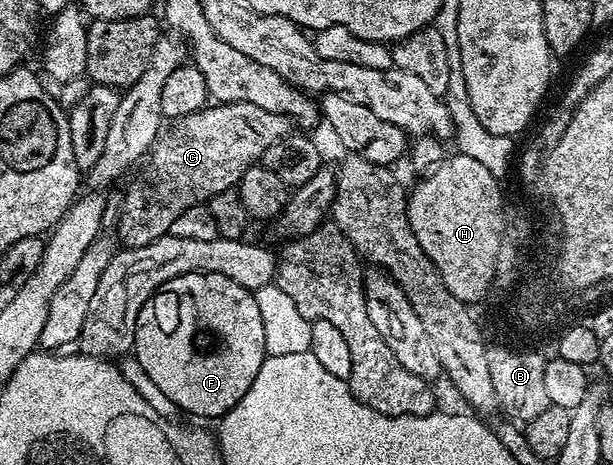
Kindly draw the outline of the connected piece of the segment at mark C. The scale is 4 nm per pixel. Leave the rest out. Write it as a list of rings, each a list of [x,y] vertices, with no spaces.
[[[251,103],[207,105],[171,127],[174,128],[167,130],[149,152],[150,176],[146,183],[128,188],[122,199],[118,239],[123,248],[152,245],[152,241],[170,234],[172,221],[184,209],[209,204],[216,193],[235,190],[245,171],[261,160],[264,149],[292,131],[291,120],[286,116],[268,113],[268,109]]]

